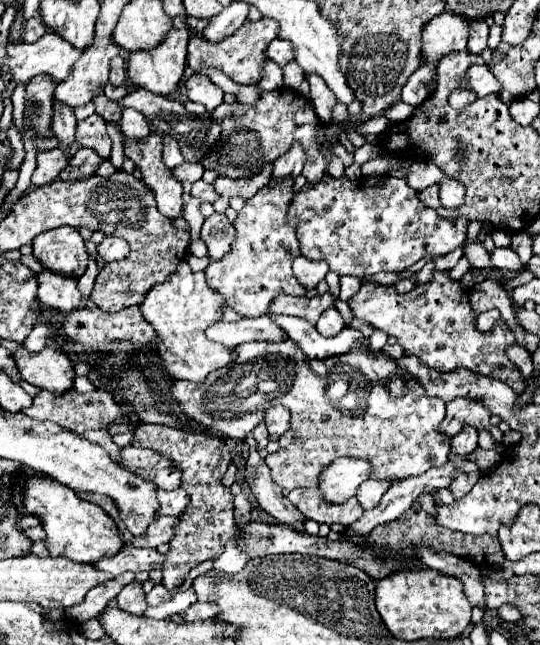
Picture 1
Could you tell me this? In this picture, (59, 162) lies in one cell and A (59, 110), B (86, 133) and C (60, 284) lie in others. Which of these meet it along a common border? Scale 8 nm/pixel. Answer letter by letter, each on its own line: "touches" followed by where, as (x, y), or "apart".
A: touches (63, 152)
B: apart
C: apart

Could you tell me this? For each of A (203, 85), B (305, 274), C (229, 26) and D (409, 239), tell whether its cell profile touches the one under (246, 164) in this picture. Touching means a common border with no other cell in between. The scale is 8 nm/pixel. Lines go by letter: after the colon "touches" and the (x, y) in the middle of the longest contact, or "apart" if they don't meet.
A: touches (217, 106)
B: apart
C: apart
D: touches (317, 180)

